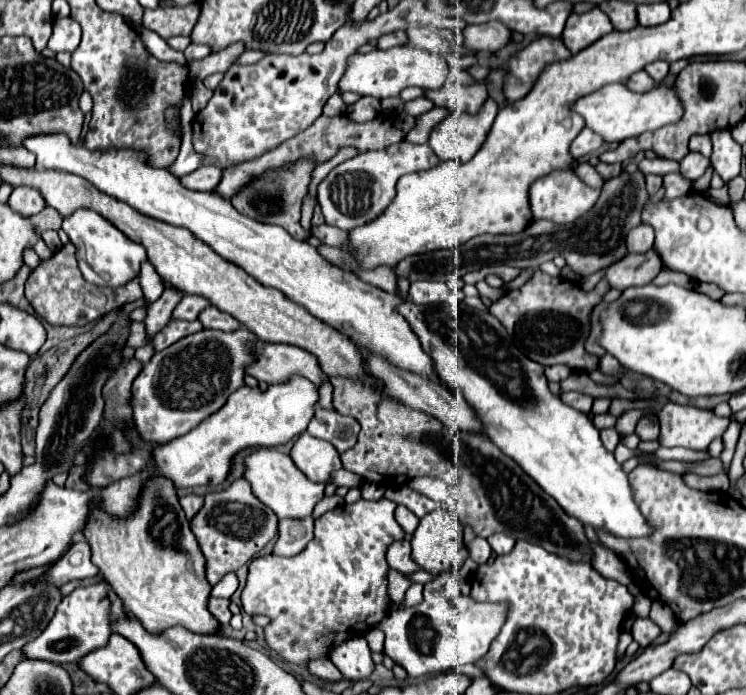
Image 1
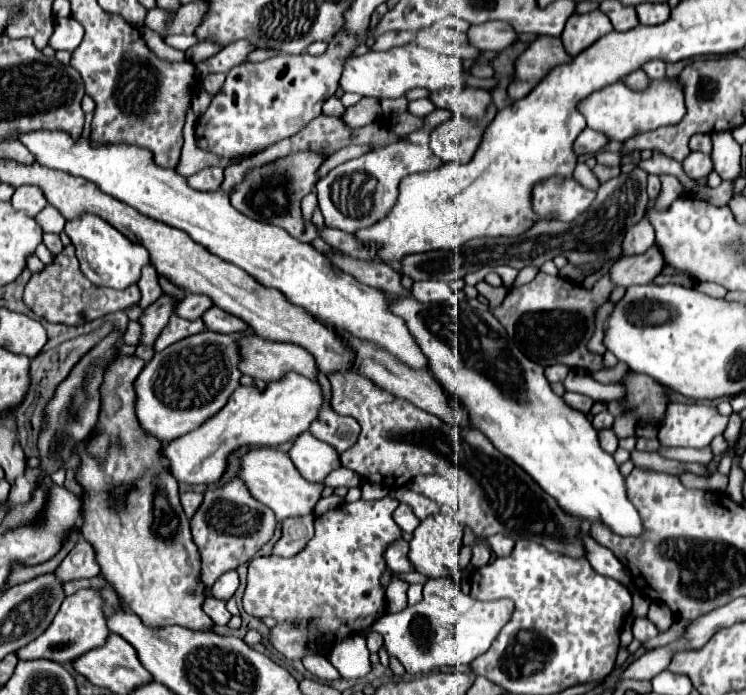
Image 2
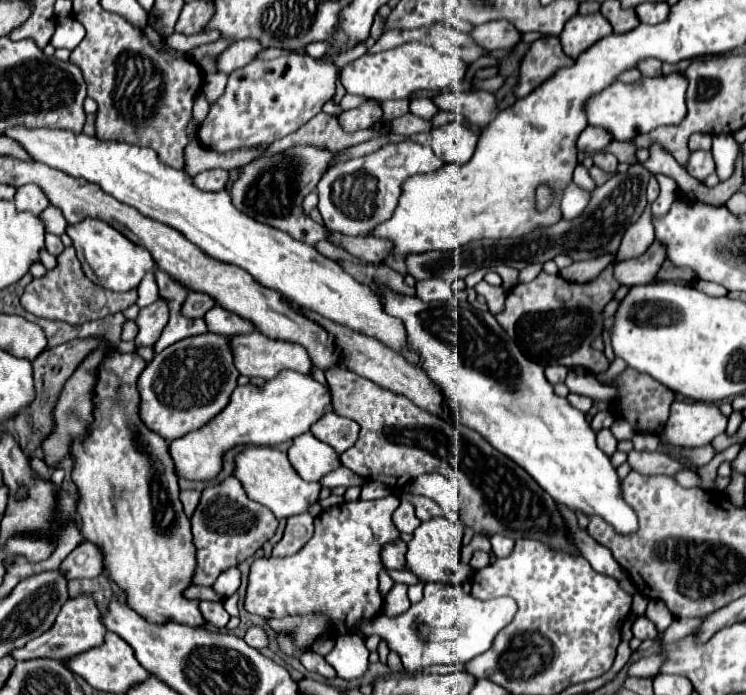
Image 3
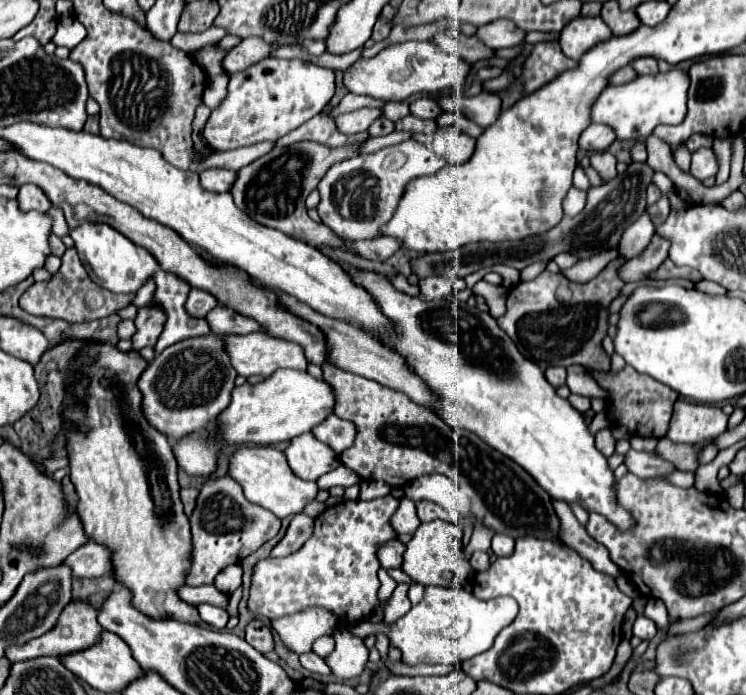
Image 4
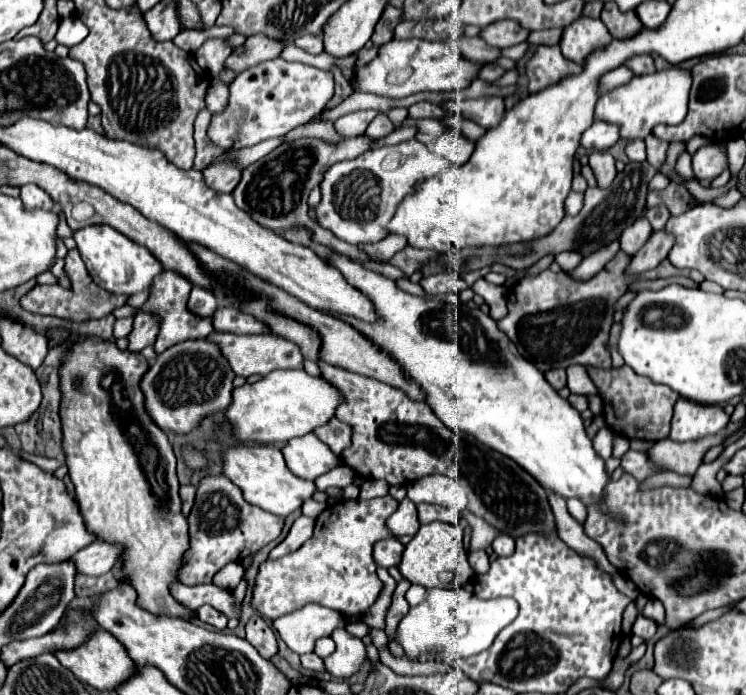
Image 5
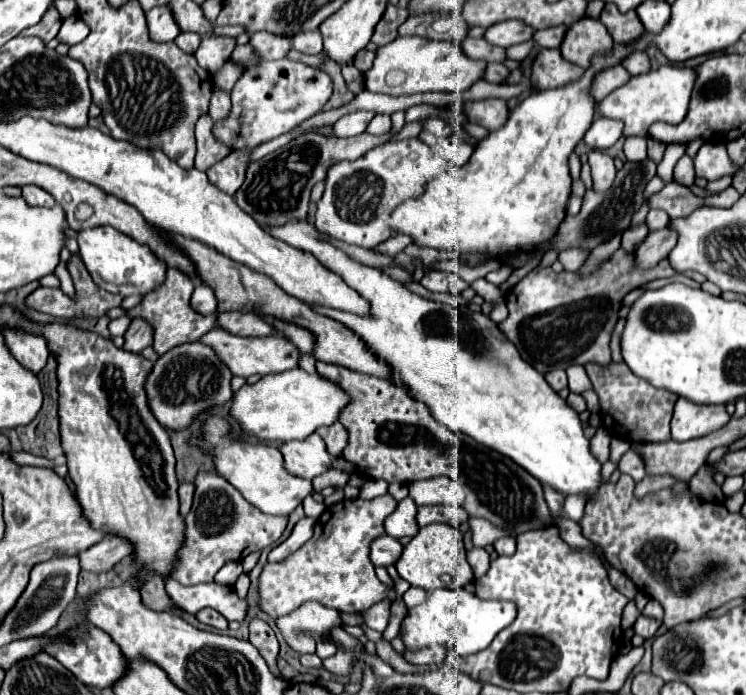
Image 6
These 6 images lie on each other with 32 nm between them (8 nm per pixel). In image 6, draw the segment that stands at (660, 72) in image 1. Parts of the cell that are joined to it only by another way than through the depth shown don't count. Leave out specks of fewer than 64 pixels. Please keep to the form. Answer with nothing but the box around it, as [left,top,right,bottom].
[620,52,650,76]

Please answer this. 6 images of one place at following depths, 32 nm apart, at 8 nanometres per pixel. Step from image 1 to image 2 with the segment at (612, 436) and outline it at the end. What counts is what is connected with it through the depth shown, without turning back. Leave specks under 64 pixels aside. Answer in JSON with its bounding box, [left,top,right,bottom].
[598,430,618,454]

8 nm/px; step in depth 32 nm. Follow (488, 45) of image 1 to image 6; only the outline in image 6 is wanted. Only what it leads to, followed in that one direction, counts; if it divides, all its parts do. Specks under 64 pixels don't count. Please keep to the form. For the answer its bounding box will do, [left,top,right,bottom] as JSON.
[486,20,536,48]

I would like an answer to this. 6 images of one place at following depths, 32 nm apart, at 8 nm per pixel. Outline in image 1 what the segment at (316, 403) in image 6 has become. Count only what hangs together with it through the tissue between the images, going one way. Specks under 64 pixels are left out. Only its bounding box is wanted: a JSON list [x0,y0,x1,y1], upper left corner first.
[152,376,318,488]

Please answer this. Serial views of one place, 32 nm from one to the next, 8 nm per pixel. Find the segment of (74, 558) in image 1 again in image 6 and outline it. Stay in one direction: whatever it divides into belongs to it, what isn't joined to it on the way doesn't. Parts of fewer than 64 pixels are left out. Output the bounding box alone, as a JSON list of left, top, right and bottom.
[78,538,134,572]

